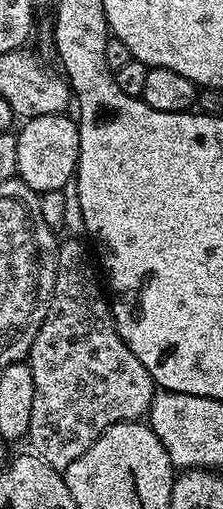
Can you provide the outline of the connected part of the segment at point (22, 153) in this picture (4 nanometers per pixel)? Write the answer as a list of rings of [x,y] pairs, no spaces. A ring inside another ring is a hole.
[[[63,113],[29,118],[16,134],[16,174],[39,195],[63,190],[66,180],[76,173],[76,165],[80,162],[80,128],[75,117],[68,117]]]

